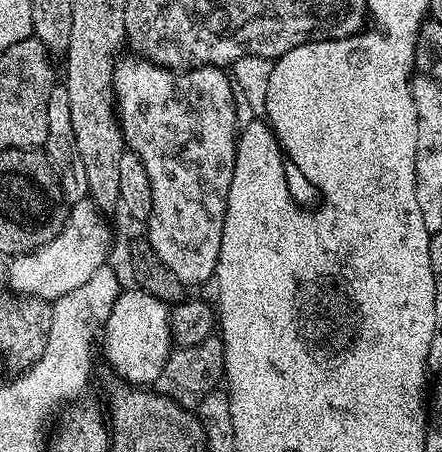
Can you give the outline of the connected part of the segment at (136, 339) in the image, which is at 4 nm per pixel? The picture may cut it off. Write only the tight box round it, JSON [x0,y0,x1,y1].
[102,287,172,387]

